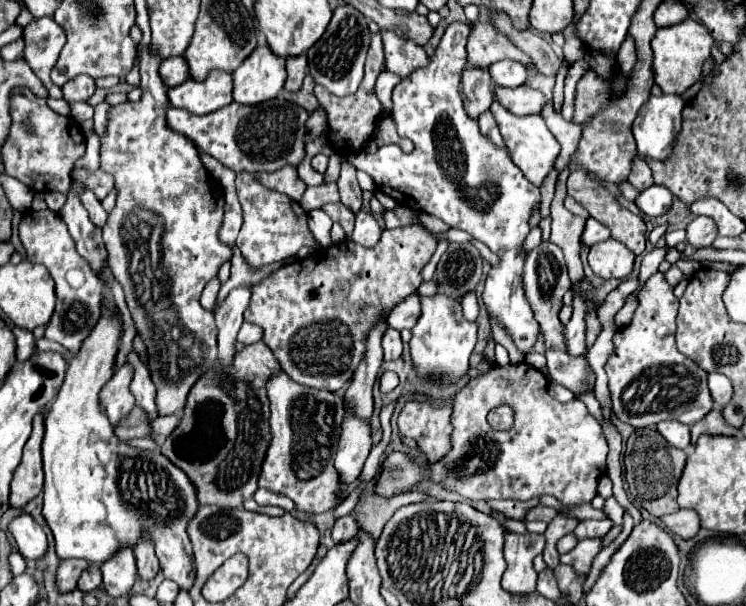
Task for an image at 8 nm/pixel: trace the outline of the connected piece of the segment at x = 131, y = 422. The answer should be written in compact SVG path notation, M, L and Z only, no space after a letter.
M134 407L130 415L114 429L114 433L120 439L140 439L140 437L150 437L152 435L152 425L150 419L146 419L146 413L140 411L140 407Z

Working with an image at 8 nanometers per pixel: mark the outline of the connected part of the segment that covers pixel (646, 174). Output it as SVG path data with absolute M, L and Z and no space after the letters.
M634 157L634 167L630 171L630 179L628 179L638 191L644 191L646 187L650 187L652 181L652 171L648 167L646 161L642 161L640 157Z

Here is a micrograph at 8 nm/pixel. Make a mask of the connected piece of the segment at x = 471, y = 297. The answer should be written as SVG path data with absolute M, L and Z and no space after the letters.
M474 293L464 295L464 297L462 297L462 313L466 315L466 319L474 321L474 319L478 317L478 311L480 311L480 307L478 307L476 295L474 295Z

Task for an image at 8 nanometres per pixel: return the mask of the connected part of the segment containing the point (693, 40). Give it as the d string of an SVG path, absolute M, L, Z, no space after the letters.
M684 19L678 25L658 29L652 39L652 51L654 51L652 71L654 71L654 81L658 83L658 87L664 93L674 93L674 95L684 93L692 83L698 81L702 73L702 63L710 57L712 43L714 39L708 33L708 29L694 19Z

